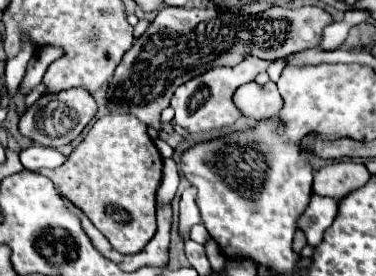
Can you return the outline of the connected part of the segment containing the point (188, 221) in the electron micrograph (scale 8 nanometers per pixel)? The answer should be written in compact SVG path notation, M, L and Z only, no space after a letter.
M191 186L181 194L181 202L179 202L179 236L181 236L183 242L189 240L189 228L193 224L201 222L195 198L197 198L197 190L193 190Z

